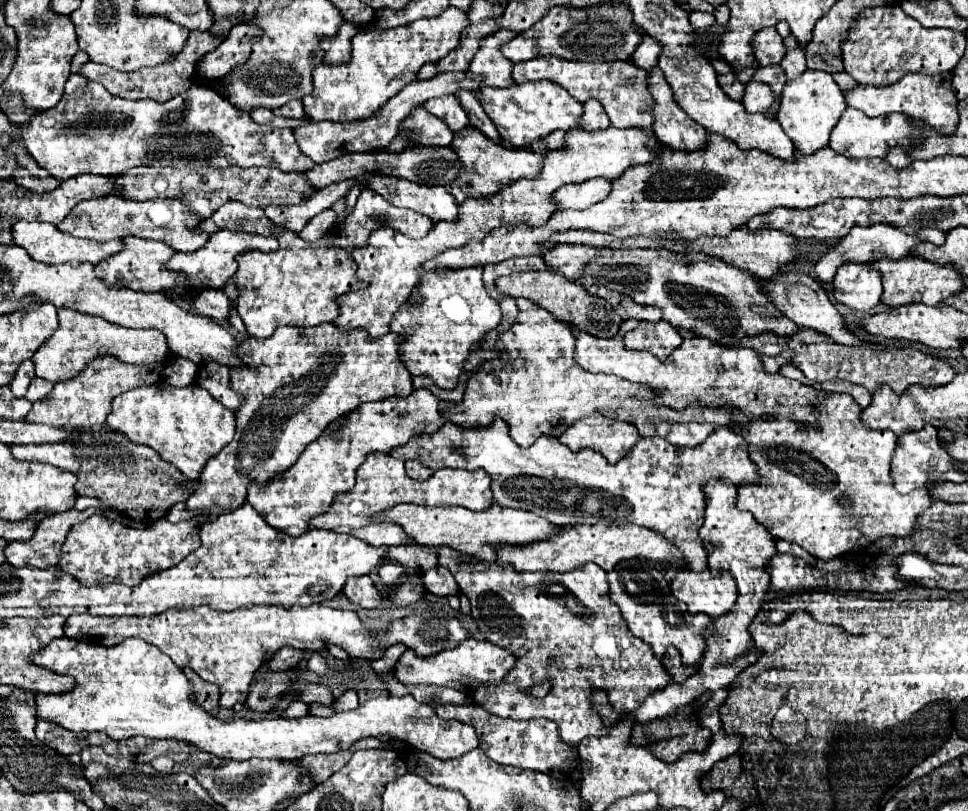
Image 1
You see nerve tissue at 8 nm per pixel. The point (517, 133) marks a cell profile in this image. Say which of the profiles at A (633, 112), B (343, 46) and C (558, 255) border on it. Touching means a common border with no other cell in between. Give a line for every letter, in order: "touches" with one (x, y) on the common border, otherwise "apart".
A: touches (552, 82)
B: apart
C: apart

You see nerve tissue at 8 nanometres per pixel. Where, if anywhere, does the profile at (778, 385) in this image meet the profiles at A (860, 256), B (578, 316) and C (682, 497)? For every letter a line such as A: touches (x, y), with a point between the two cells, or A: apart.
A: apart
B: touches (590, 334)
C: touches (748, 456)

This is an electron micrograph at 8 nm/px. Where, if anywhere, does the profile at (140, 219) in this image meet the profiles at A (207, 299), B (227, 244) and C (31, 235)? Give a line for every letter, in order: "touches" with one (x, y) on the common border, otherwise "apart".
A: apart
B: touches (194, 250)
C: touches (85, 238)

